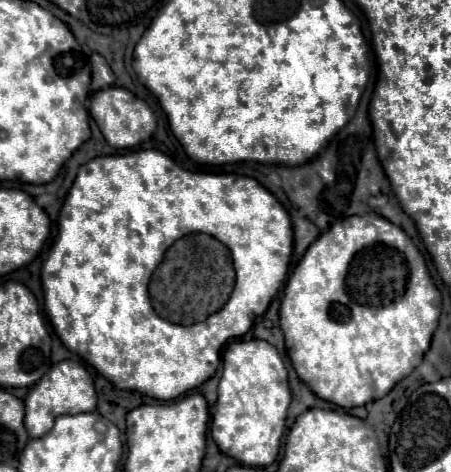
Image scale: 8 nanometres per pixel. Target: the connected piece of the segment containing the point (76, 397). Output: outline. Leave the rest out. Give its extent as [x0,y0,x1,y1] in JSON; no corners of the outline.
[25,360,97,438]

